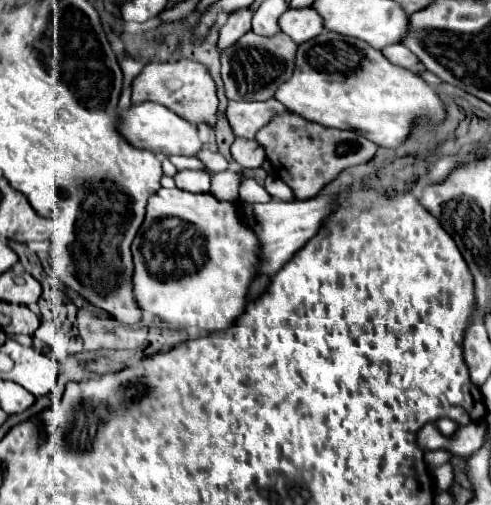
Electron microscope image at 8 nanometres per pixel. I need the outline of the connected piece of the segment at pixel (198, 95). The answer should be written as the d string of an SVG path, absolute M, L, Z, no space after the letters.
M181 59L177 63L149 63L143 67L143 71L133 81L133 103L161 103L181 115L183 119L189 119L191 123L207 121L217 111L217 95L215 95L215 83L207 71L205 65L189 59Z

